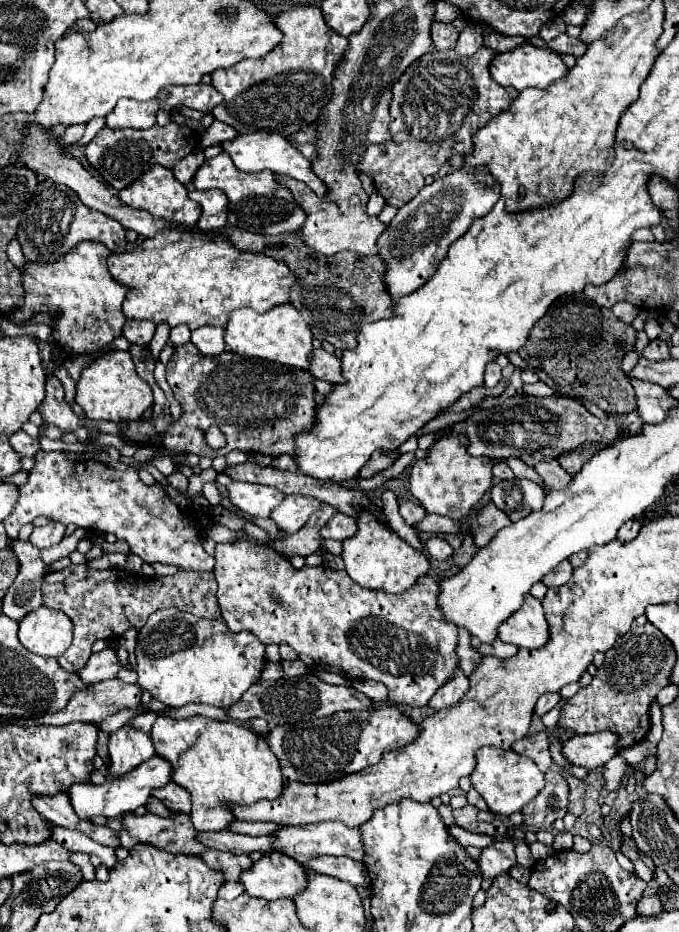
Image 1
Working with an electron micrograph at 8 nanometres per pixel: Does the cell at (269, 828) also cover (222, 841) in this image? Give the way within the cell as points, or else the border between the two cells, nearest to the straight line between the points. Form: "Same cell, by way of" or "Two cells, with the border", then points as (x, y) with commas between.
Two cells, with the border (231, 829), (234, 832), (249, 834), (252, 836), (273, 835)

